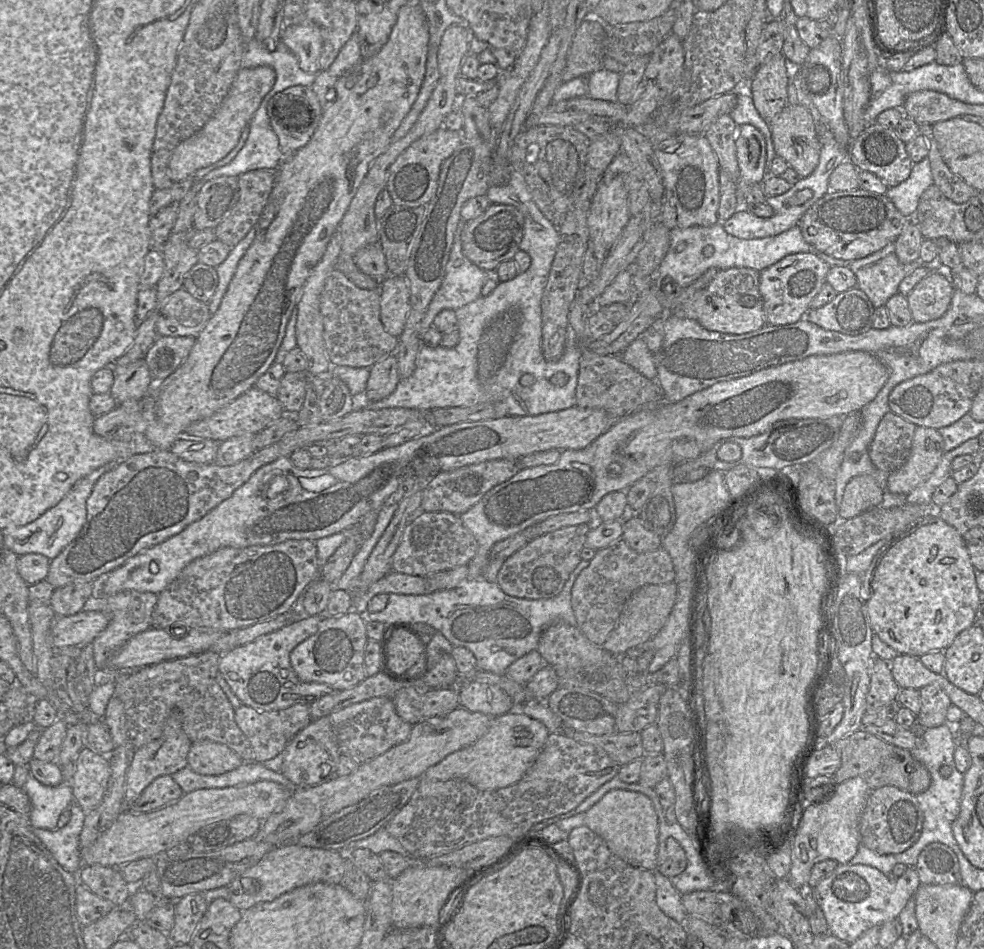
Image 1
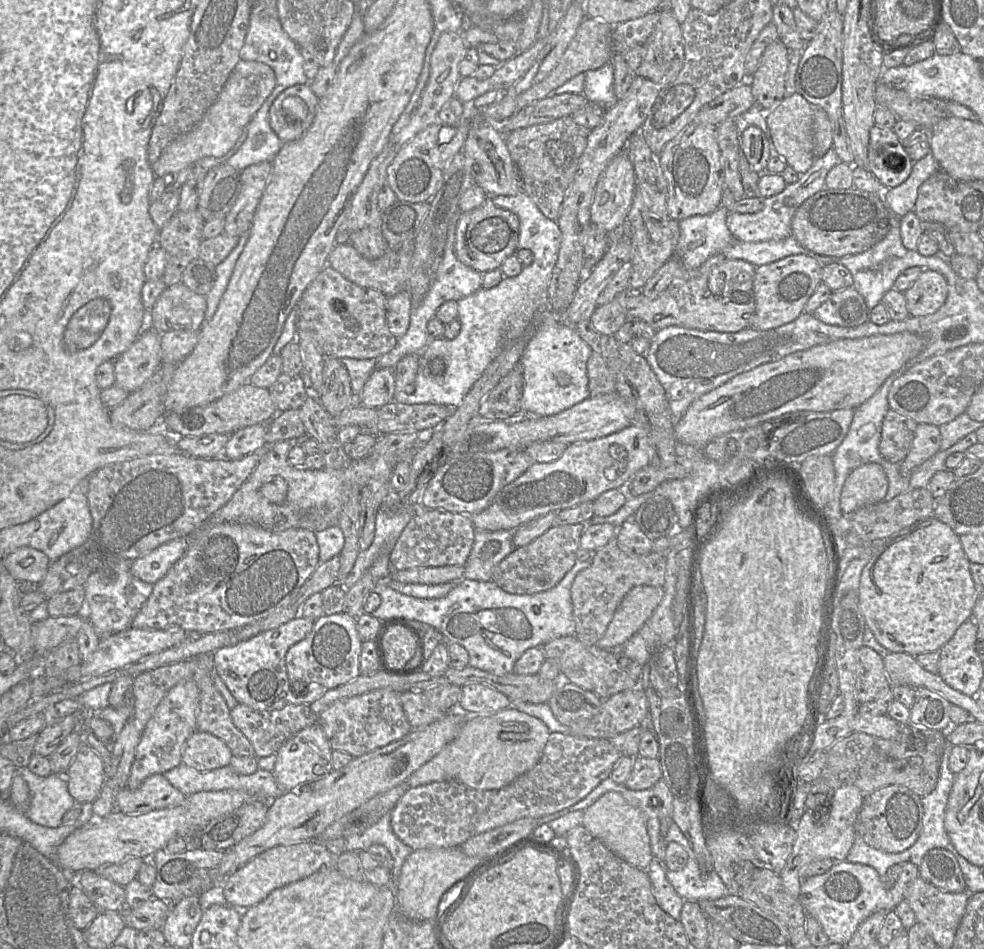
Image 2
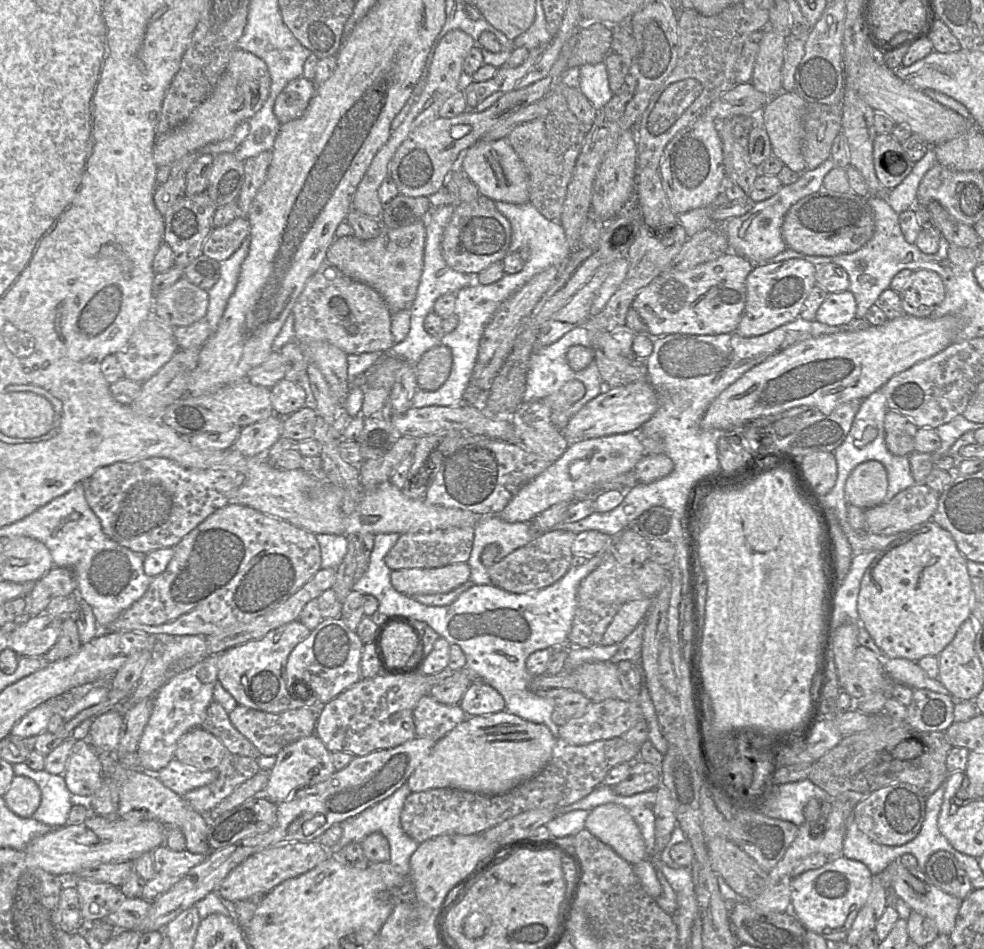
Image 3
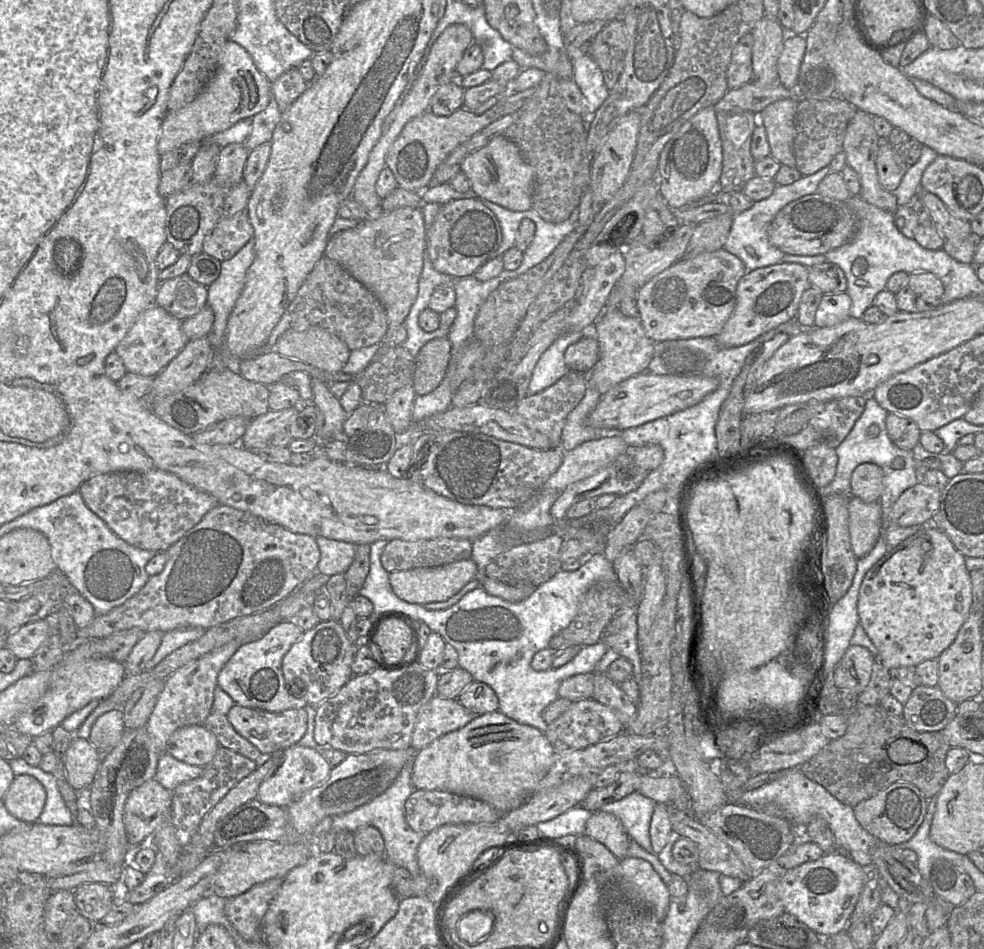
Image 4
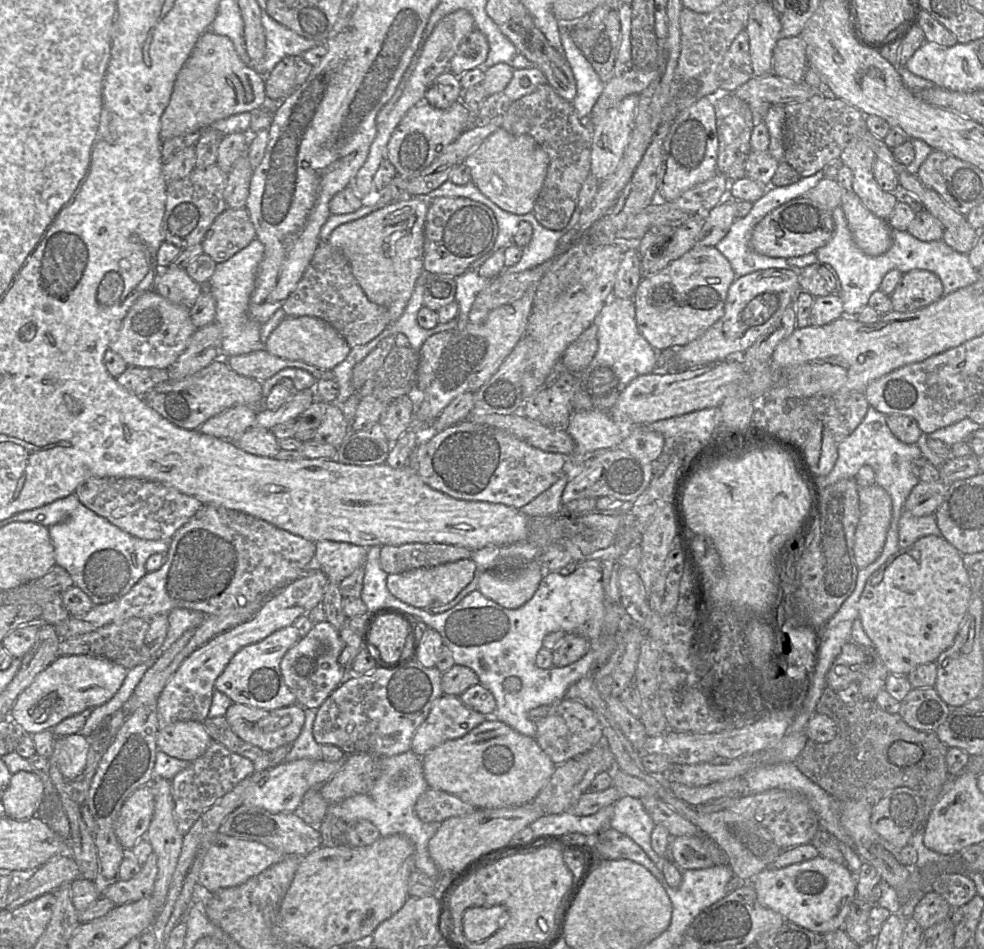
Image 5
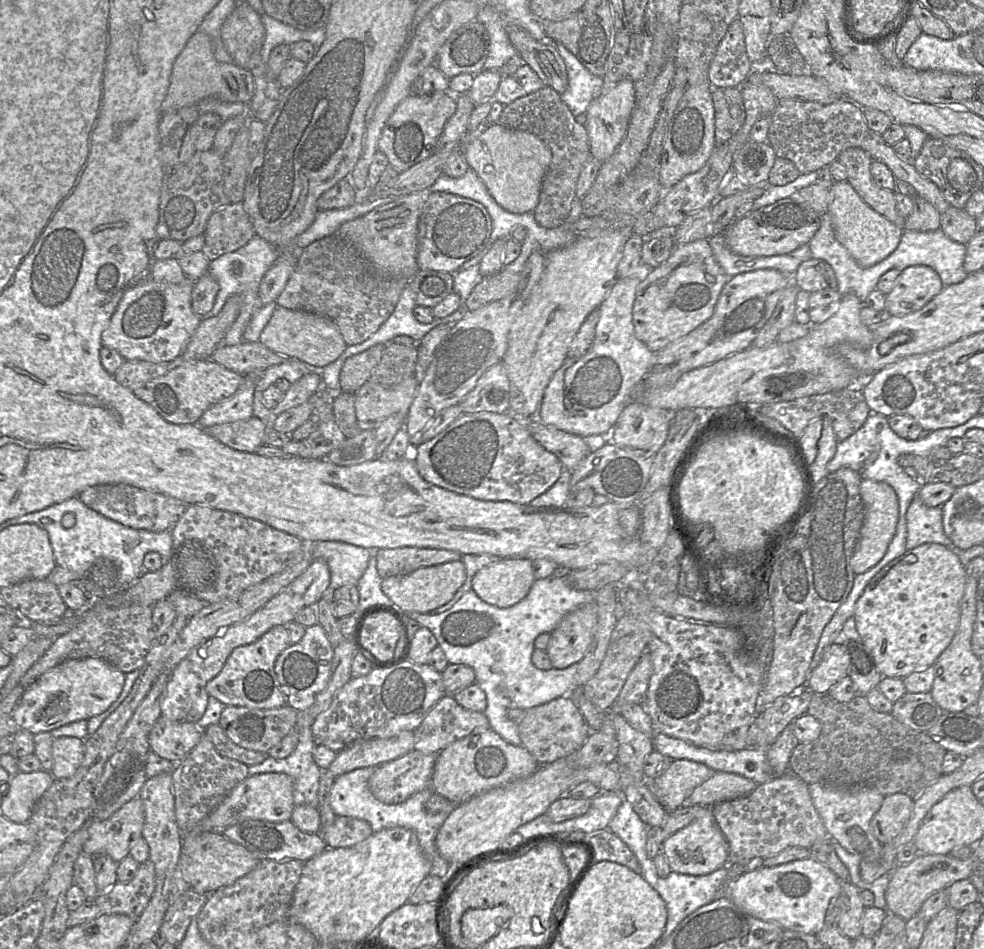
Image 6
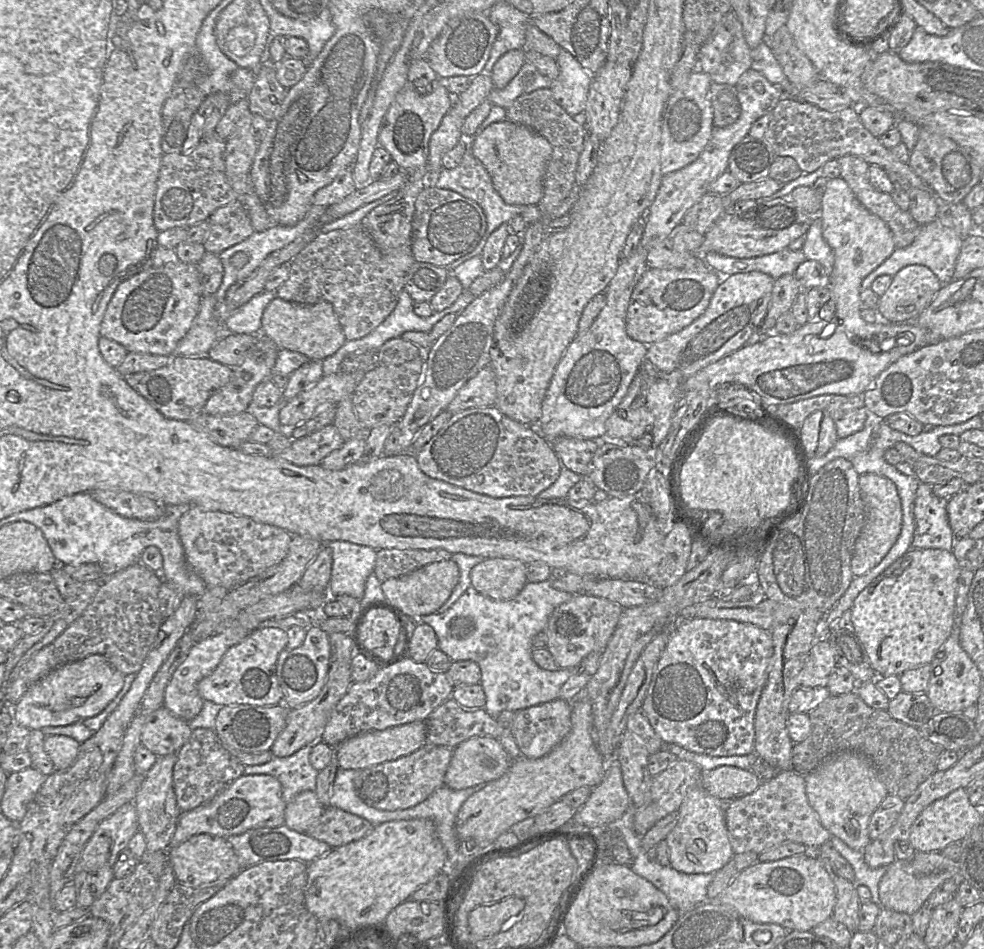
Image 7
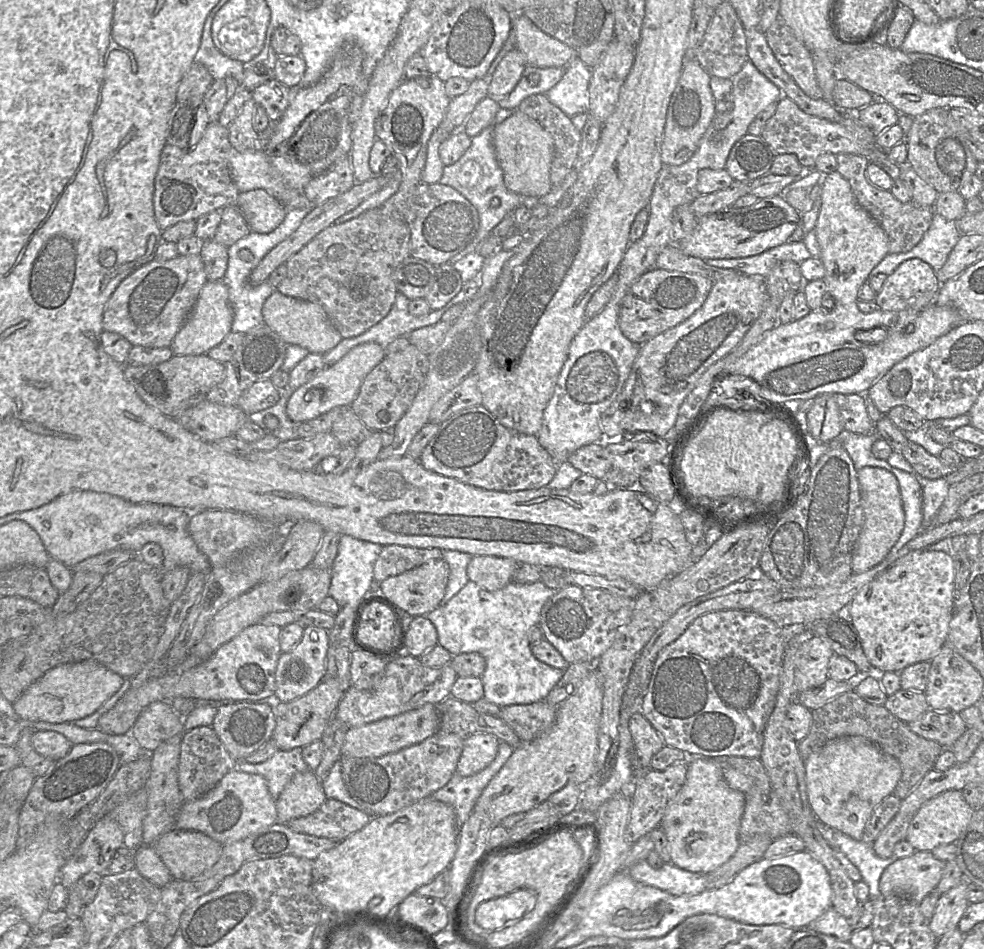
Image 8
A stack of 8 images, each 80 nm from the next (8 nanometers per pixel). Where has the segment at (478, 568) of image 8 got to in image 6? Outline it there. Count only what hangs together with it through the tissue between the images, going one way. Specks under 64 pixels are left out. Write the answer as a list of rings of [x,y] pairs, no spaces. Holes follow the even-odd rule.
[[[502,558],[475,573],[472,589],[485,602],[507,608],[521,601],[535,581],[532,560]]]

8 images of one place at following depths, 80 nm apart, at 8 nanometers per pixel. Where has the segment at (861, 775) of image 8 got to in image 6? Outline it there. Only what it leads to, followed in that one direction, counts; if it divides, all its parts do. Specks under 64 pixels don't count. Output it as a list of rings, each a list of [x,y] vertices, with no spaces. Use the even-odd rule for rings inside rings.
[[[812,783],[808,785],[808,790],[829,837],[837,840],[862,860],[876,861],[881,857],[883,844],[874,836],[870,822],[880,809],[884,795],[872,786],[832,786]]]

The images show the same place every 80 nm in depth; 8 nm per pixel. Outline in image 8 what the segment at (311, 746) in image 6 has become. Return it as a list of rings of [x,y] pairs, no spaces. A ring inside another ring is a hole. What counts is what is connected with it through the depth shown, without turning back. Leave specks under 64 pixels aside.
[[[302,747],[288,751],[278,750],[272,757],[261,763],[239,761],[235,769],[261,775],[266,780],[268,791],[275,801],[296,773],[310,770],[303,760]]]

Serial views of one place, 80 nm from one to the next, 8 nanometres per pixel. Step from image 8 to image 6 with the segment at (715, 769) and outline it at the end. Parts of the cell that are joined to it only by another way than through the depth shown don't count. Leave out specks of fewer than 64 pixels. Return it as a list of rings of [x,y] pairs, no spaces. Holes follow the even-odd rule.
[[[712,807],[700,812],[692,822],[666,838],[663,850],[671,871],[688,875],[706,875],[726,865],[729,844],[717,824]]]

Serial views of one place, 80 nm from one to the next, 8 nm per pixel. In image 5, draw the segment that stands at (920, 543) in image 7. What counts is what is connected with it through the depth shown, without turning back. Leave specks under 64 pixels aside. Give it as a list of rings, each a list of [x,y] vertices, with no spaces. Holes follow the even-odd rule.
[[[903,509],[898,523],[899,547],[906,548],[924,536],[942,536],[936,522],[935,514],[922,517],[913,516]]]

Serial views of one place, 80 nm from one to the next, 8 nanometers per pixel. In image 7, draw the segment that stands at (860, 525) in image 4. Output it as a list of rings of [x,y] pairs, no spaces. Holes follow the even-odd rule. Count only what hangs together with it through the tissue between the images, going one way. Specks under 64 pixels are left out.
[[[873,473],[859,476],[859,487],[865,504],[865,524],[856,539],[851,572],[860,577],[876,567],[897,541],[902,527],[902,505],[897,487],[890,479]]]

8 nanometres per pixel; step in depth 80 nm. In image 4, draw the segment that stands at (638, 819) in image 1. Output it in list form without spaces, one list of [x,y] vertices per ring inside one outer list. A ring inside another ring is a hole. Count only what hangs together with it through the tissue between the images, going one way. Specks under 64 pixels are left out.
[[[602,810],[593,812],[585,834],[606,846],[619,860],[627,857],[629,836],[615,815]]]

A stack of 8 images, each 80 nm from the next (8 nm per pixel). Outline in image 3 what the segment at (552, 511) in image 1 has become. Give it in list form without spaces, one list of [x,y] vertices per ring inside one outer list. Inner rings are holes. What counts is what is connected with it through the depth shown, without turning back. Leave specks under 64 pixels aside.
[[[902,315],[887,320],[881,326],[870,325],[861,331],[826,334],[798,342],[755,365],[723,390],[705,411],[700,422],[701,427],[705,430],[725,431],[749,420],[777,414],[798,406],[814,407],[824,414],[829,414],[848,401],[867,398],[881,389],[894,375],[946,349],[957,341],[958,327],[958,320],[951,315],[939,318]],[[636,432],[584,439],[573,442],[565,453],[541,474],[525,484],[498,514],[503,520],[531,522],[538,514],[563,501],[575,501],[593,490],[600,489],[613,478],[634,472],[645,448]]]

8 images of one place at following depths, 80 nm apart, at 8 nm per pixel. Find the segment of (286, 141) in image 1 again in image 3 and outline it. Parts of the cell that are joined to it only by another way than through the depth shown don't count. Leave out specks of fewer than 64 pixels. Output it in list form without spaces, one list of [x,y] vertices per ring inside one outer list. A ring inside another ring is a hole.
[[[304,76],[288,82],[278,94],[273,108],[274,114],[280,124],[287,123],[302,116],[315,90],[315,83]]]

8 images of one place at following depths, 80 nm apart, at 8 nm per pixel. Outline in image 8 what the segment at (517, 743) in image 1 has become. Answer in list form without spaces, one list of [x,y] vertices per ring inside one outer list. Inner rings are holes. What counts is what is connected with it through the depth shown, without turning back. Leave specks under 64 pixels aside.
[[[479,733],[464,740],[456,774],[467,777],[485,769],[495,759],[500,740],[493,734]]]

